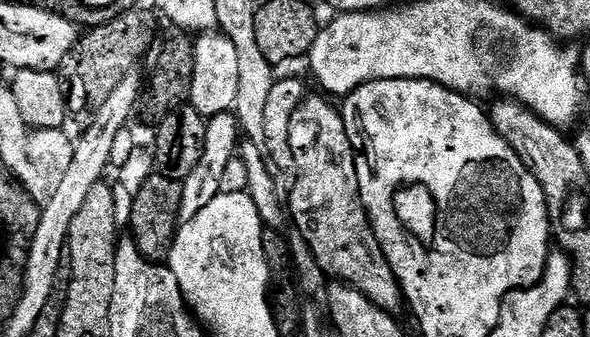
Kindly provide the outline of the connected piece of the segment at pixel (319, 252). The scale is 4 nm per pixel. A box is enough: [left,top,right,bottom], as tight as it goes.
[286,106,405,312]

